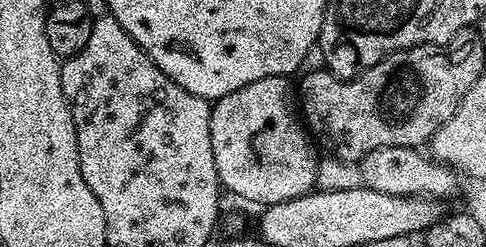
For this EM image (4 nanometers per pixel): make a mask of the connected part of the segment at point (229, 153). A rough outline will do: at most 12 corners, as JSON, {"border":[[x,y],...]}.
{"border":[[294,83],[216,99],[211,148],[228,193],[262,207],[317,186]]}

